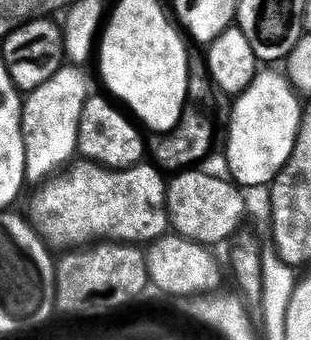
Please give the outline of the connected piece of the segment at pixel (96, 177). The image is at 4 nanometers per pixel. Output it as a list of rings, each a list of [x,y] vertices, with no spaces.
[[[85,160],[79,164],[73,164],[67,171],[44,181],[35,190],[37,193],[32,197],[30,220],[45,241],[68,245],[64,247],[78,247],[95,239],[109,239],[125,245],[144,247],[169,232],[168,181],[155,164],[141,163],[131,169],[106,169],[103,165],[94,165]]]

